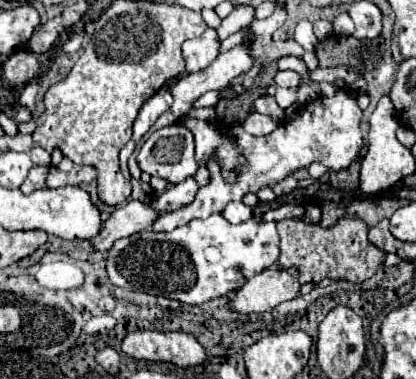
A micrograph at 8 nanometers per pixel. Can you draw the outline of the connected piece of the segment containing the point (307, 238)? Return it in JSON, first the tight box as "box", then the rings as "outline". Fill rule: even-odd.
{"box":[280,216,386,284],"outline":[[[342,216],[334,226],[322,228],[308,224],[302,218],[280,220],[280,268],[296,266],[300,270],[300,284],[320,282],[324,278],[342,278],[350,282],[364,282],[376,274],[378,266],[386,260],[386,252],[368,240],[368,224],[358,216]]]}

